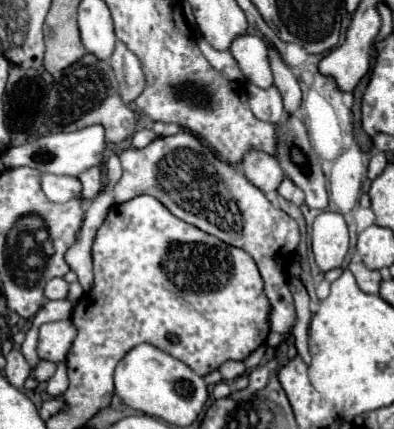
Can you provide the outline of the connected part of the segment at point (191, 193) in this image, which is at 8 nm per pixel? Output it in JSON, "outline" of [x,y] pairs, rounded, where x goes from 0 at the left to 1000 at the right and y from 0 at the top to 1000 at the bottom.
{"outline":[[[477,303],[396,322],[360,350],[315,350],[305,378],[315,406],[289,434],[299,476],[355,452],[381,452],[457,513],[492,522],[584,573],[624,583],[660,629],[670,685],[685,699],[685,774],[726,779],[741,769],[751,755],[751,723],[726,662],[731,634],[721,629],[731,629],[741,583],[751,583],[761,564],[759,529],[746,508],[721,490],[706,490],[665,443],[635,429],[604,387],[548,368],[548,359]]]}

